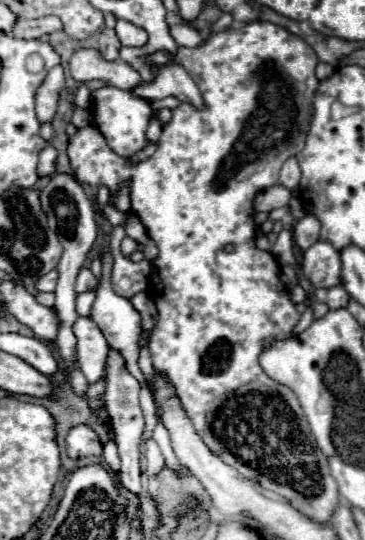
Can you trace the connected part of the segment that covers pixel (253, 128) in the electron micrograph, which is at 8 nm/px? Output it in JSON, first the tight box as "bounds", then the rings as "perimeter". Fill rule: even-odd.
{"bounds":[68,20,338,522],"perimeter":[[[256,20],[256,22],[248,22],[240,28],[228,28],[228,30],[222,30],[222,32],[212,32],[208,34],[208,38],[196,46],[196,48],[184,48],[180,46],[178,48],[178,54],[176,54],[178,62],[186,68],[186,72],[194,78],[196,86],[200,88],[202,92],[202,98],[204,98],[204,108],[198,110],[190,104],[180,104],[178,108],[172,110],[172,120],[162,128],[162,136],[158,140],[158,148],[156,152],[144,160],[144,162],[138,162],[138,164],[130,164],[126,158],[120,158],[116,156],[108,144],[104,142],[104,136],[100,134],[100,130],[96,126],[88,126],[88,128],[80,128],[76,136],[70,138],[70,146],[68,146],[68,156],[70,156],[70,164],[72,164],[72,170],[76,174],[76,178],[80,182],[88,182],[90,186],[102,186],[106,184],[110,188],[110,192],[118,190],[118,186],[124,182],[124,180],[130,180],[130,190],[132,190],[132,210],[136,212],[136,216],[142,220],[142,224],[146,226],[146,232],[148,236],[156,242],[158,246],[158,256],[154,258],[152,262],[152,274],[150,274],[150,286],[148,286],[148,296],[150,300],[154,300],[156,304],[156,310],[158,310],[158,320],[156,320],[156,326],[152,330],[152,336],[150,336],[150,342],[148,342],[148,348],[150,348],[150,354],[152,354],[152,364],[154,364],[154,370],[158,372],[166,372],[168,378],[172,380],[172,384],[176,386],[178,390],[178,396],[182,400],[182,406],[186,408],[190,420],[194,422],[194,428],[196,432],[204,438],[206,446],[218,456],[222,458],[228,466],[236,468],[242,476],[262,484],[264,488],[284,496],[290,500],[290,504],[300,510],[302,514],[314,518],[316,522],[328,522],[334,508],[338,506],[338,486],[330,474],[330,468],[328,468],[328,460],[326,456],[322,454],[322,450],[316,446],[316,440],[310,432],[310,426],[306,422],[306,416],[300,408],[300,402],[296,398],[296,394],[288,388],[288,386],[282,386],[278,382],[274,382],[270,376],[264,374],[260,362],[258,362],[258,356],[262,354],[262,350],[270,348],[270,344],[274,340],[282,340],[282,338],[288,338],[292,328],[298,324],[300,320],[300,314],[298,310],[294,308],[290,296],[288,296],[288,288],[286,284],[282,284],[280,280],[280,264],[276,260],[276,256],[272,252],[266,252],[266,250],[260,250],[258,246],[254,246],[254,240],[256,240],[256,224],[254,224],[254,196],[262,190],[260,188],[260,182],[248,182],[248,178],[252,176],[252,172],[248,172],[248,164],[256,158],[260,160],[266,160],[270,154],[278,154],[276,146],[278,142],[284,142],[288,140],[288,144],[284,148],[288,148],[288,156],[296,154],[304,140],[306,140],[306,134],[308,134],[308,126],[310,126],[310,118],[312,118],[312,100],[314,100],[314,90],[318,88],[318,78],[314,74],[314,68],[318,64],[318,56],[316,52],[296,34],[288,32],[286,28],[282,26],[276,26],[272,22],[264,22],[264,20]],[[226,244],[234,244],[234,252],[228,252],[224,250]],[[250,384],[262,384],[266,386],[264,390],[272,390],[276,392],[276,396],[280,398],[250,398],[250,392],[248,392],[248,386]]]}

